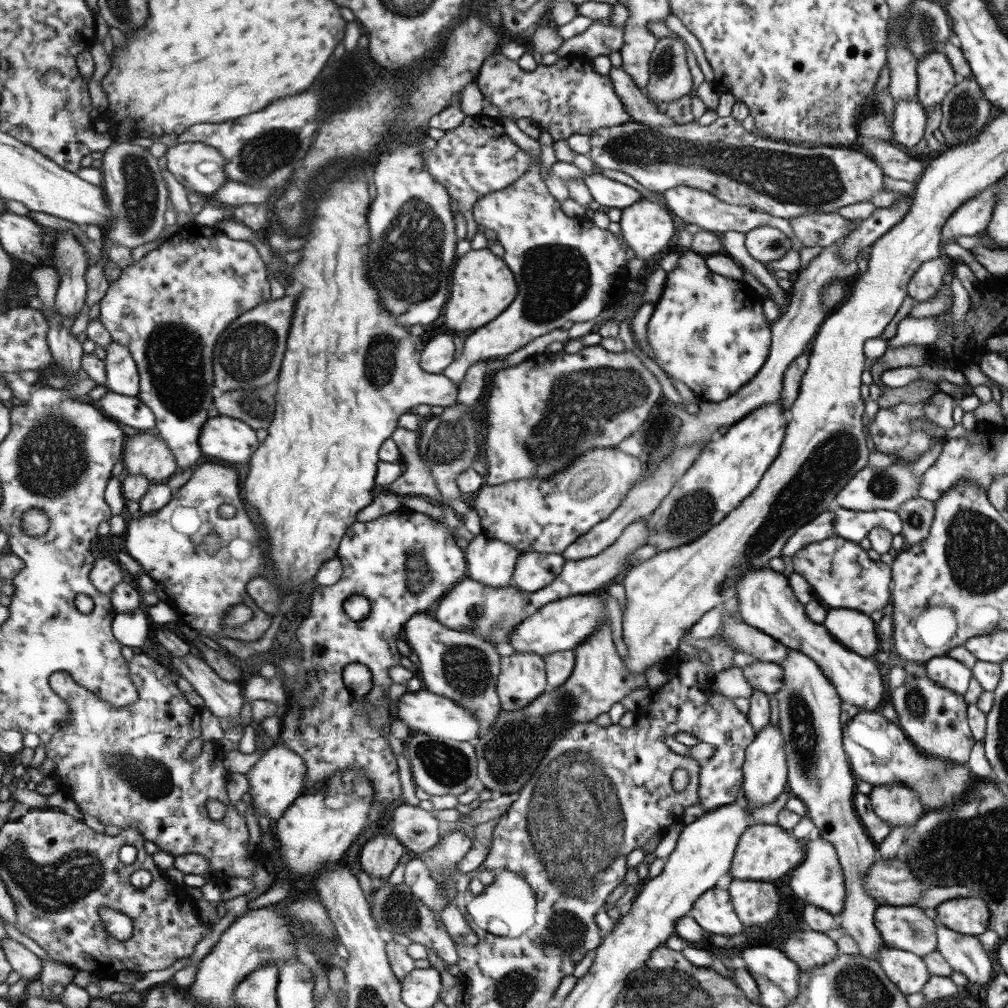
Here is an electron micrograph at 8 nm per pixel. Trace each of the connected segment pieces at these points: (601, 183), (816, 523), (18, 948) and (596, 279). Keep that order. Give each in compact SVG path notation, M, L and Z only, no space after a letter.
M594 171L590 179L594 200L609 208L621 210L639 199L643 199L639 192L621 182L616 182Z
M833 509L827 510L818 514L813 520L807 524L801 525L782 546L780 557L791 557L806 544L825 540L833 536L834 524L834 511Z
M9 938L1 940L5 952L15 972L18 972L28 982L37 980L43 970L43 962L37 954L33 954L23 944Z
M535 161L532 164L532 167L525 174L523 174L523 176L521 176L516 183L513 183L512 186L505 188L498 194L489 194L484 196L480 202L476 203L476 207L474 208L474 217L483 229L488 228L496 232L496 241L501 243L506 248L506 253L503 256L503 260L505 260L505 262L509 265L509 268L512 269L513 274L516 276L517 286L519 286L519 293L517 299L513 302L513 304L511 304L511 308L509 308L509 310L505 310L505 312L503 312L503 314L497 318L497 320L493 320L493 324L485 326L487 330L479 330L479 332L487 332L487 334L479 334L479 332L477 332L477 334L473 334L473 336L469 336L469 338L467 338L465 348L462 348L460 356L444 370L443 374L448 376L453 382L455 382L455 384L461 384L463 382L467 371L469 368L473 367L474 364L485 361L487 358L493 358L493 356L509 356L509 354L513 354L513 352L521 350L523 346L527 346L529 342L533 342L535 338L545 336L545 334L549 334L549 332L553 332L553 330L563 328L563 324L567 324L567 322L572 322L574 324L595 320L595 318L597 318L601 312L606 310L606 308L620 305L621 300L627 294L625 287L627 280L625 252L623 252L623 248L621 248L619 240L617 240L614 234L609 230L598 227L591 219L567 216L567 214L561 210L561 201L557 200L557 197L552 195L546 181L541 180L541 173L541 163L539 161Z

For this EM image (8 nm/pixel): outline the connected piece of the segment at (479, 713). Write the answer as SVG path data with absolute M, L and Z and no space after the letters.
M433 611L413 615L404 626L403 639L419 656L418 676L423 688L470 708L479 719L480 737L496 726L503 711L500 693L497 692L503 657L496 644L479 633L447 628L433 615Z

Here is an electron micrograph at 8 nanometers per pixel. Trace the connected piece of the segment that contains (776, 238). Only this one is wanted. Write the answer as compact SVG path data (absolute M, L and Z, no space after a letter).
M761 226L744 233L744 245L753 260L763 263L779 260L790 249L790 240L776 228Z

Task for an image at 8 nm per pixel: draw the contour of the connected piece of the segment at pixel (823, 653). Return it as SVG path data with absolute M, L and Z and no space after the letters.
M762 567L749 571L736 582L736 602L739 616L745 624L764 632L791 650L808 656L820 668L825 678L837 691L846 706L857 705L861 712L877 709L883 702L882 667L851 652L839 644L822 624L815 624L805 613L804 606L795 598L785 576Z

